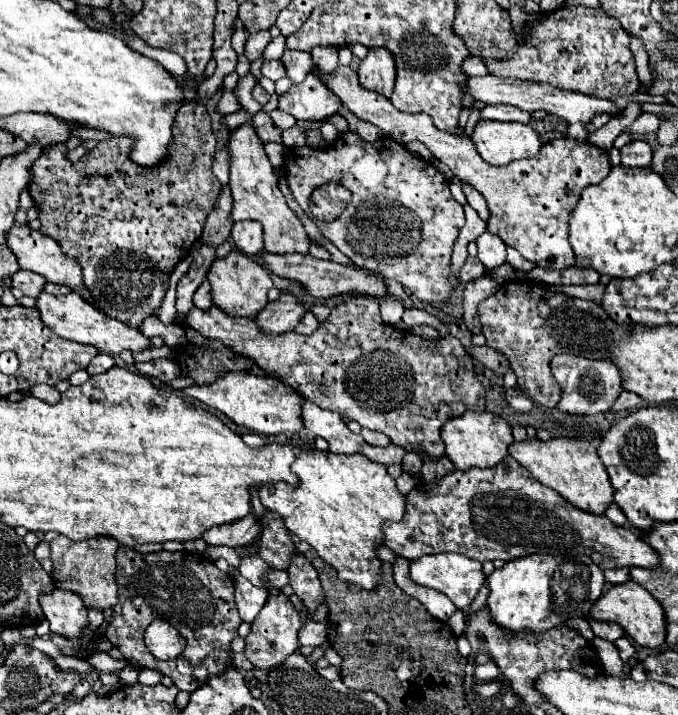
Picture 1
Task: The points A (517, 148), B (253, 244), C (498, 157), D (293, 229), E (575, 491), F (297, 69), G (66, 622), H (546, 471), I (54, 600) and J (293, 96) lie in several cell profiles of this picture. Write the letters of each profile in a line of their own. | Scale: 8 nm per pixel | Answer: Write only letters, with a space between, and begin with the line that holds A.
A C
B
D
E H
F
G I
J

